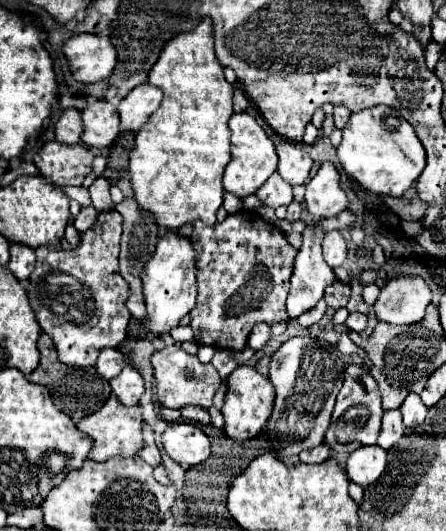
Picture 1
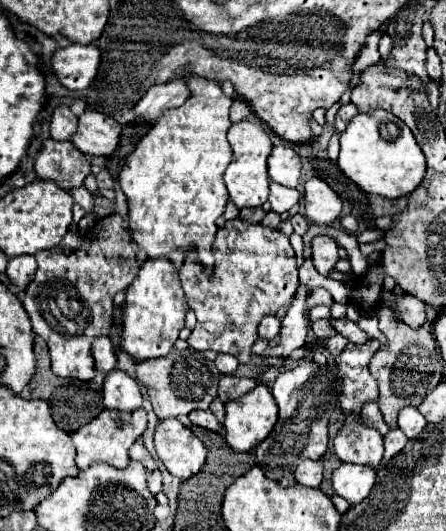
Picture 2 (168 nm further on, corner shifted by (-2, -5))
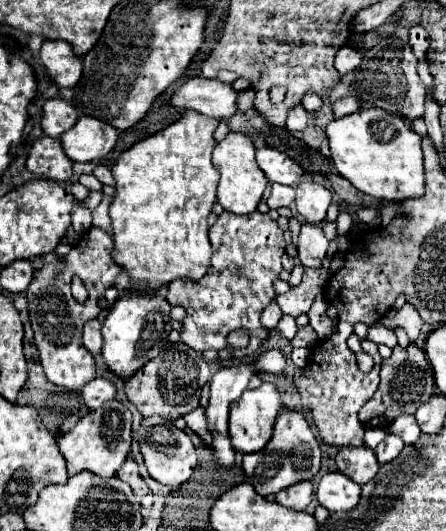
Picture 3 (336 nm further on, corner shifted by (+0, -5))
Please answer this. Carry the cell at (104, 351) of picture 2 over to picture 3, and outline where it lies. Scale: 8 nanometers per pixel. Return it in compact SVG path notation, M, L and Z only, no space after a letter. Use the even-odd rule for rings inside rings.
M97 319L89 321L83 329L83 345L91 351L93 357L101 355L101 347L103 347L103 337L101 337L101 323Z

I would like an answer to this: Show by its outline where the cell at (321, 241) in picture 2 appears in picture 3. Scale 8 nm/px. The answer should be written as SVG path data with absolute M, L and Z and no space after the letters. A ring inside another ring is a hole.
M303 223L301 225L297 249L299 249L299 259L301 259L301 263L305 267L319 269L321 263L323 263L323 259L325 259L327 247L329 247L329 241L323 235L321 227L315 227L311 223Z

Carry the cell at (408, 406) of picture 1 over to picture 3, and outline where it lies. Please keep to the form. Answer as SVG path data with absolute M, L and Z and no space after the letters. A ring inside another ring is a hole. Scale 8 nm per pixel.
M413 415L397 417L397 419L389 425L389 429L391 429L391 433L399 435L407 445L413 445L413 443L417 441L419 433L421 433L421 429L419 429L419 425L417 425L417 421L415 421Z

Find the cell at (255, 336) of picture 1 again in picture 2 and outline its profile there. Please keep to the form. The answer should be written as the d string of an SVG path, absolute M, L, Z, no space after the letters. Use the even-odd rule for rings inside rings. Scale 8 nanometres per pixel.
M269 315L269 317L263 317L261 323L259 323L259 337L263 339L275 339L279 335L279 319L275 315Z

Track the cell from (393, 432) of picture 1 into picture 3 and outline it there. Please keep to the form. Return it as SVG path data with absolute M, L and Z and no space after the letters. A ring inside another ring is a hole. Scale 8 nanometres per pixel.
M389 433L389 435L377 445L375 453L377 453L377 459L379 459L381 463L389 463L389 461L393 461L393 459L401 453L401 449L403 449L401 437L395 437L393 433Z

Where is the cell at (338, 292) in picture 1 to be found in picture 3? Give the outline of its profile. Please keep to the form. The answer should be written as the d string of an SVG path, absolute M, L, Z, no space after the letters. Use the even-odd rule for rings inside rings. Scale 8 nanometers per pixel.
M290 315L282 316L277 327L274 329L274 331L284 334L284 337L286 337L289 340L293 339L298 330L299 329L295 318L293 318Z

